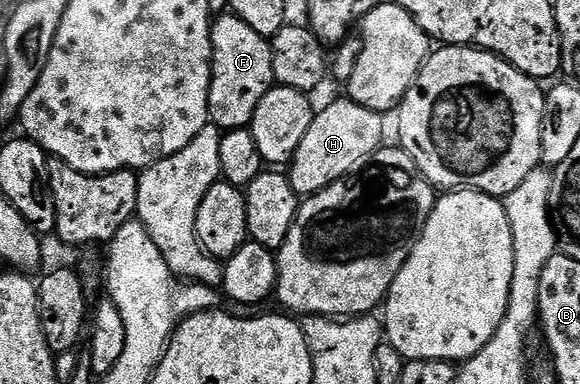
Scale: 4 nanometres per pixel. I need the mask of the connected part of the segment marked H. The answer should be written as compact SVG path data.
M349 100L330 102L323 110L321 107L288 166L288 177L294 191L300 196L319 194L325 186L331 186L336 180L357 171L383 145L386 126L382 118L379 111Z

